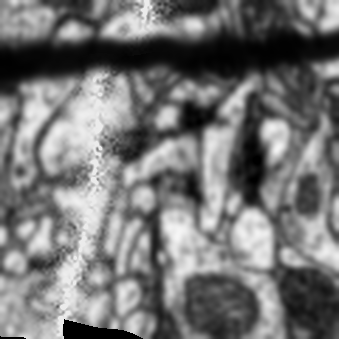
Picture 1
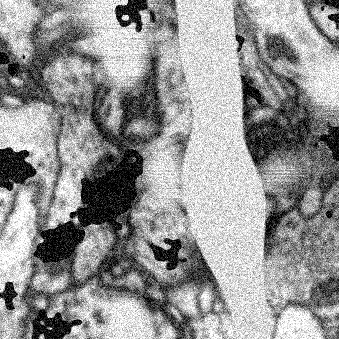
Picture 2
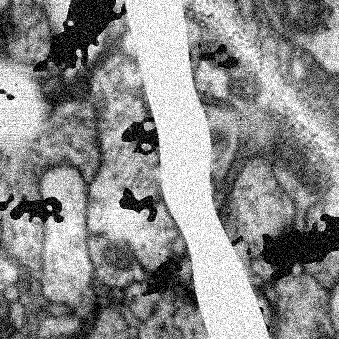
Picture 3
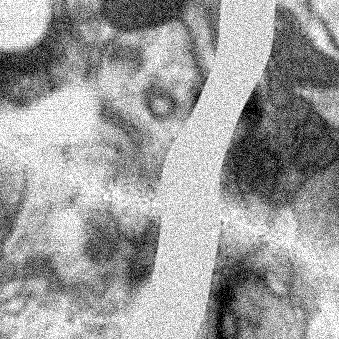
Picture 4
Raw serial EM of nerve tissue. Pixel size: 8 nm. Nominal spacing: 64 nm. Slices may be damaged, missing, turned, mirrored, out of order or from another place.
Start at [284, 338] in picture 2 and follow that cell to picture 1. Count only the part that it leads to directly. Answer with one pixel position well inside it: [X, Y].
[252, 237]

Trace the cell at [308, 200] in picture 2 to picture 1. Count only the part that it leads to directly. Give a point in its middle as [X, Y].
[274, 137]

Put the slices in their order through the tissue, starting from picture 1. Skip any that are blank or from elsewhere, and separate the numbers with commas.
1, 4, 3, 2

